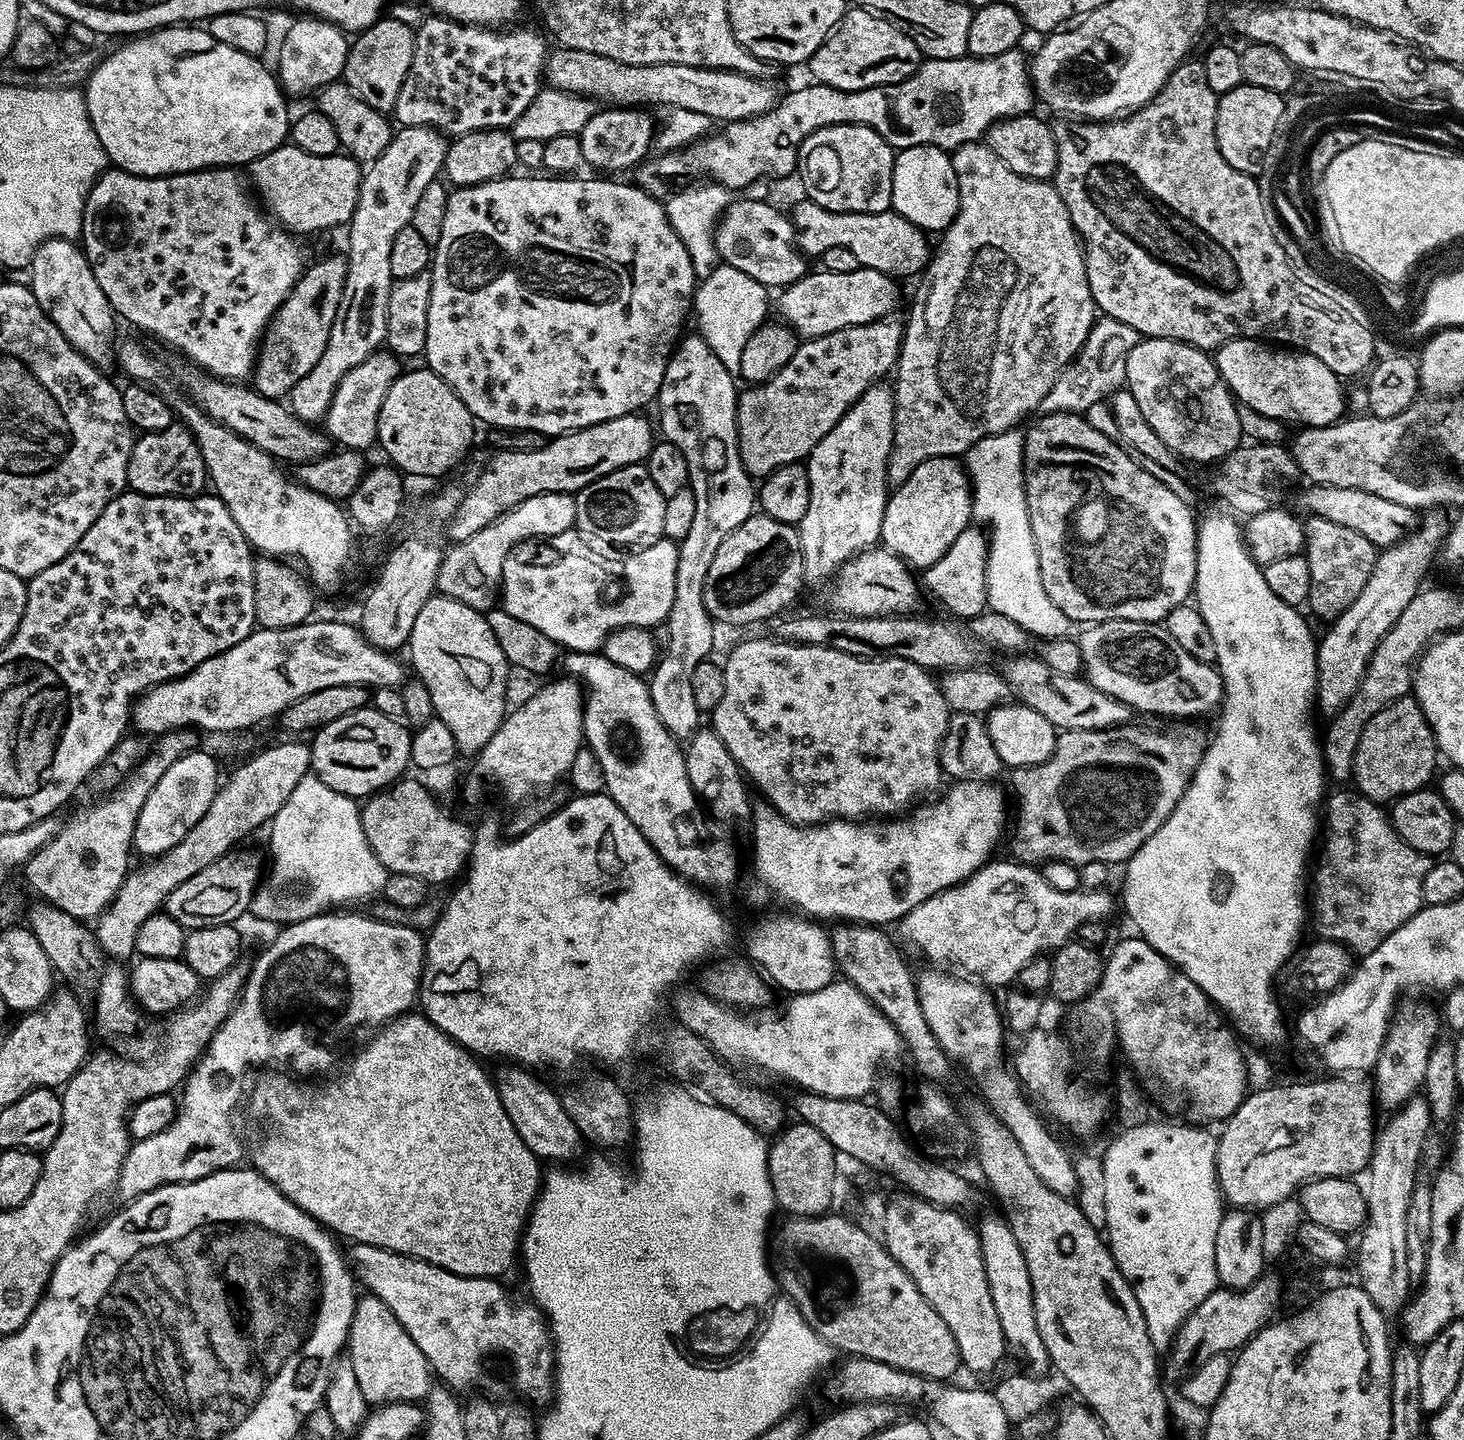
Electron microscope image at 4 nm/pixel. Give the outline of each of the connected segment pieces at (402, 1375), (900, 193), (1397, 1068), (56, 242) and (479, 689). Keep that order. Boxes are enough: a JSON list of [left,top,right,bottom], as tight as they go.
[[346,1294,432,1406],[891,145,960,230],[1374,999,1434,1114],[30,239,113,332],[406,594,510,754]]

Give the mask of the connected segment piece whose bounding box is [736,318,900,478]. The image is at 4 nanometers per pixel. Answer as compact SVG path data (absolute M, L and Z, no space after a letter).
M881 318L873 324L846 327L818 338L805 339L782 370L759 386L745 387L736 401L736 433L739 438L741 462L752 478L764 478L776 469L803 461L811 455L819 440L846 414L849 407L879 376L892 368L900 352L900 328L895 319Z

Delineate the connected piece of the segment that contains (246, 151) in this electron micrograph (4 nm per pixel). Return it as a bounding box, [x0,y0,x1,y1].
[82,26,278,175]

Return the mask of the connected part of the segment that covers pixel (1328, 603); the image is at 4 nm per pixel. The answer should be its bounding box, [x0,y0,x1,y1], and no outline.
[1302,515,1378,622]

